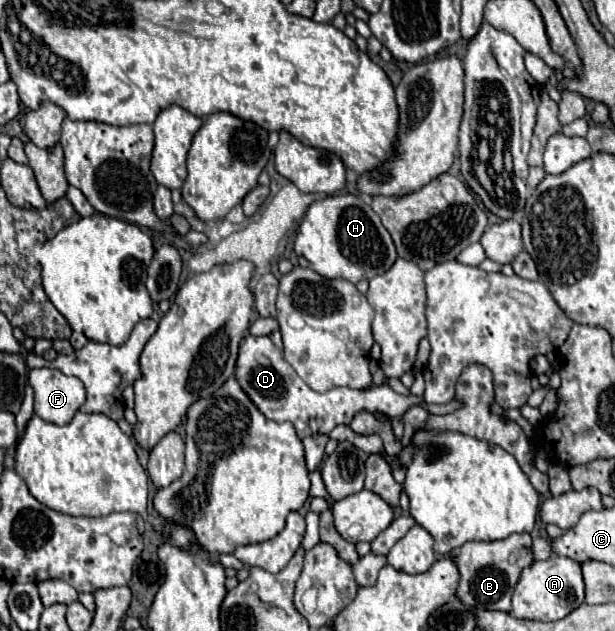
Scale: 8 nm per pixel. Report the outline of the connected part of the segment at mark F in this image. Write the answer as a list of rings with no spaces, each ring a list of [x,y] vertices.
[[[33,368],[29,384],[35,390],[35,414],[45,422],[63,426],[85,402],[83,382],[53,368]]]

